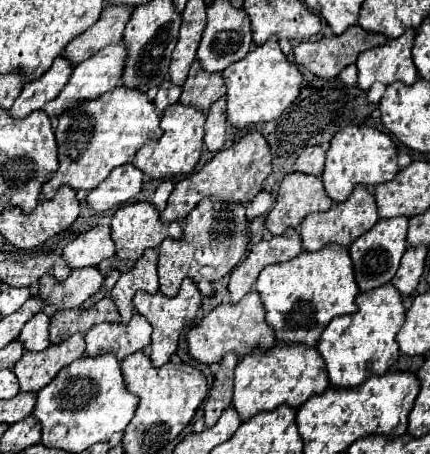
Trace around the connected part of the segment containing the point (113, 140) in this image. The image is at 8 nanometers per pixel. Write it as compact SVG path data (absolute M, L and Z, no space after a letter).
M115 88L97 100L83 102L59 118L55 132L59 144L59 170L43 184L43 198L51 200L59 186L69 186L73 190L97 188L113 168L129 164L141 144L157 140L159 134L159 114L143 92Z

